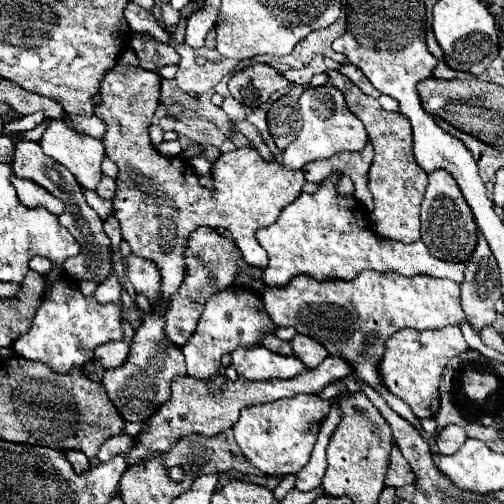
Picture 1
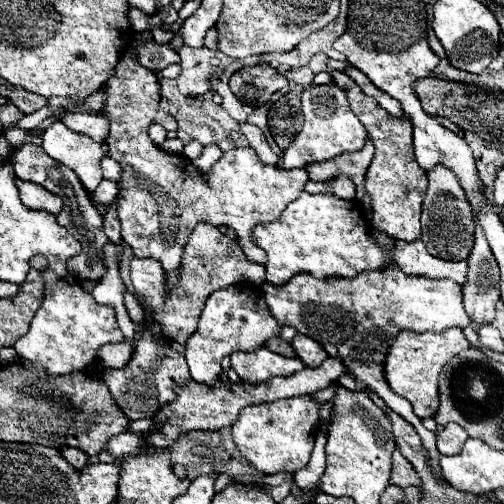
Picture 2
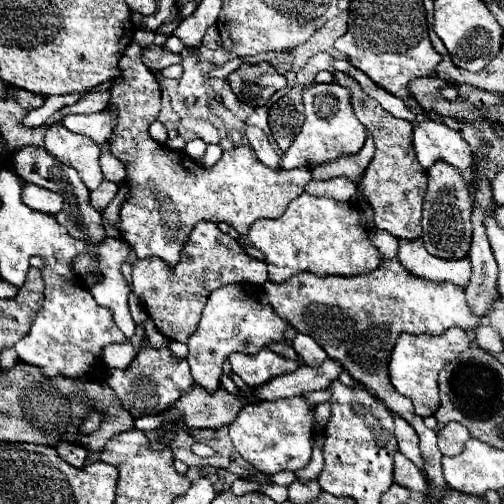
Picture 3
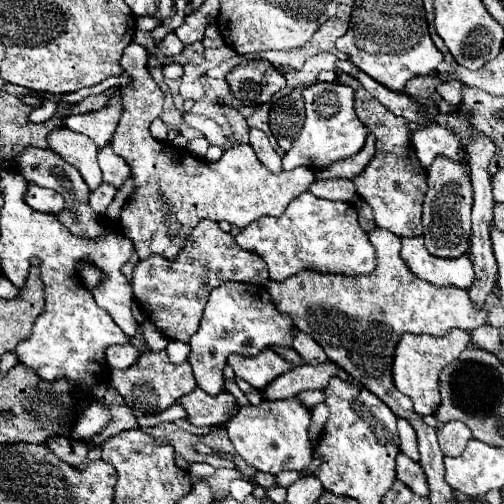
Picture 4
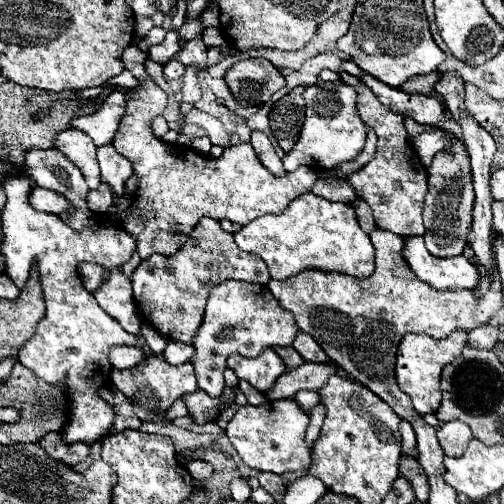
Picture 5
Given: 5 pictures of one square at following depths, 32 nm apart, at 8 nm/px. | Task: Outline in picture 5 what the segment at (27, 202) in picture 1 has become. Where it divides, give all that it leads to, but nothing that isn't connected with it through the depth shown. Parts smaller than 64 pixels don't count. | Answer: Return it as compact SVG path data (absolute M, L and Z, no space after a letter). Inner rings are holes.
M38 186L32 188L30 204L38 212L50 212L50 214L62 214L62 212L68 212L72 208L72 204L64 196L60 196L58 192L52 192L52 190L46 190L46 188L38 188Z

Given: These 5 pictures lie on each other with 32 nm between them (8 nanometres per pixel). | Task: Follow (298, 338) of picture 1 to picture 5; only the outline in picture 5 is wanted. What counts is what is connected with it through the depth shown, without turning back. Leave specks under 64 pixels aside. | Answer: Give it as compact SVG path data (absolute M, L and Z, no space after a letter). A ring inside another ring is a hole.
M298 332L294 338L296 352L306 360L306 362L326 362L328 356L324 354L324 350L320 348L320 344L306 332Z

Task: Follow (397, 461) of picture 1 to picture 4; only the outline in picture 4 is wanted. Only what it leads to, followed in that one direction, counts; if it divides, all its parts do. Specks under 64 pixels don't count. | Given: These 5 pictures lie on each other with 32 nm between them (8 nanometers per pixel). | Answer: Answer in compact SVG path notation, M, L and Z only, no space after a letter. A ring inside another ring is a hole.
M400 454L396 458L396 478L402 480L404 484L408 484L412 488L414 494L418 494L420 498L428 498L428 482L424 476L424 470L420 468L418 462L410 460L408 456Z

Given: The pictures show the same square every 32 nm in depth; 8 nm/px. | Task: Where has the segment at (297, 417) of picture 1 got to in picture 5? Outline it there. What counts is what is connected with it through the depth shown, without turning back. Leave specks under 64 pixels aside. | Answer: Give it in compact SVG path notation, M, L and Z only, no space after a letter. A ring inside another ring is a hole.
M274 400L274 402L264 402L260 406L252 404L240 406L234 418L226 426L226 436L234 444L244 464L260 472L282 474L308 468L310 450L304 444L306 426L308 426L308 414L304 414L294 400Z

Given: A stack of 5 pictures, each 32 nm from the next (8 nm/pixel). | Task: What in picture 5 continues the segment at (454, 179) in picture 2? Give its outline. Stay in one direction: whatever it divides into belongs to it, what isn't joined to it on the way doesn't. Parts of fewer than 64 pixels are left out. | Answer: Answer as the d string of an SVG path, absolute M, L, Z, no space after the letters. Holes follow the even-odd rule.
M446 132L446 138L452 142L452 150L438 152L428 168L428 194L426 194L426 208L424 208L424 242L428 252L438 258L460 256L470 224L472 224L472 206L474 206L474 188L472 188L472 170L470 170L470 156L466 146L460 138L452 132Z

